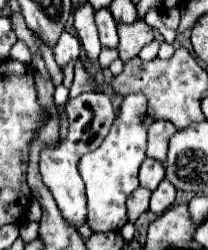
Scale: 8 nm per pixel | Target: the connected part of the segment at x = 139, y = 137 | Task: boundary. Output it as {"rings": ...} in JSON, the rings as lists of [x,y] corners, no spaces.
{"rings":[[[130,93],[124,95],[120,113],[114,119],[114,125],[104,139],[104,143],[92,151],[86,153],[80,159],[80,175],[86,183],[86,195],[88,195],[88,225],[96,233],[106,231],[118,231],[126,225],[126,197],[134,189],[138,189],[138,169],[142,161],[146,159],[146,95],[142,93]]]}

